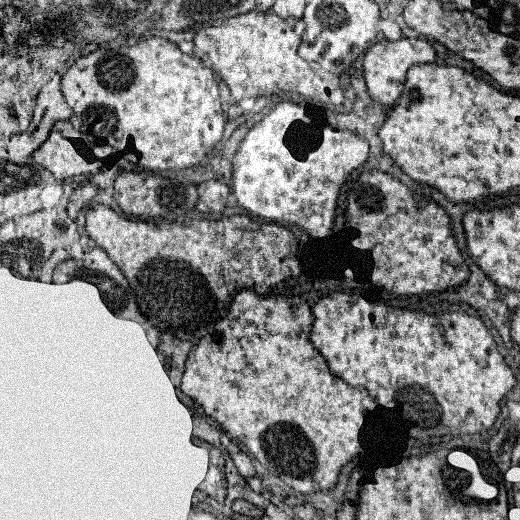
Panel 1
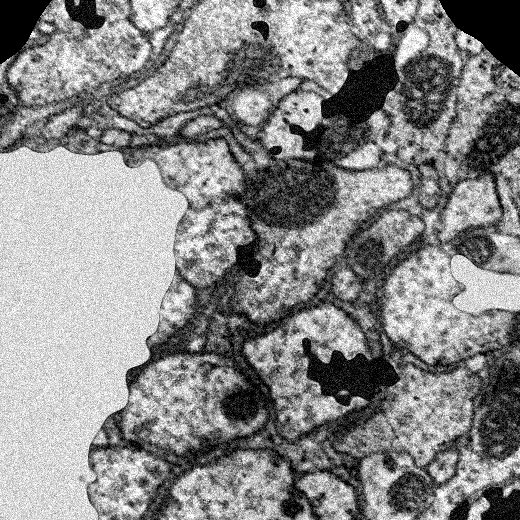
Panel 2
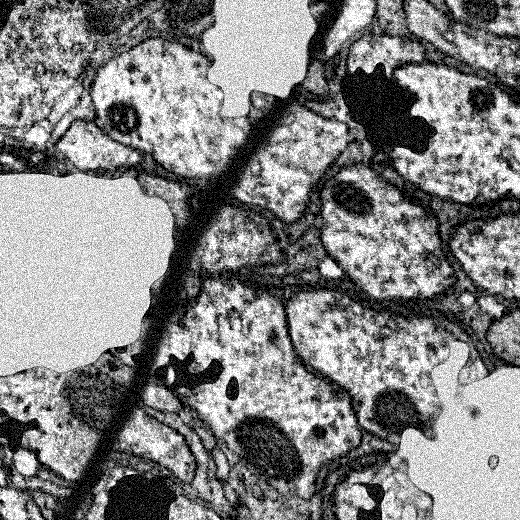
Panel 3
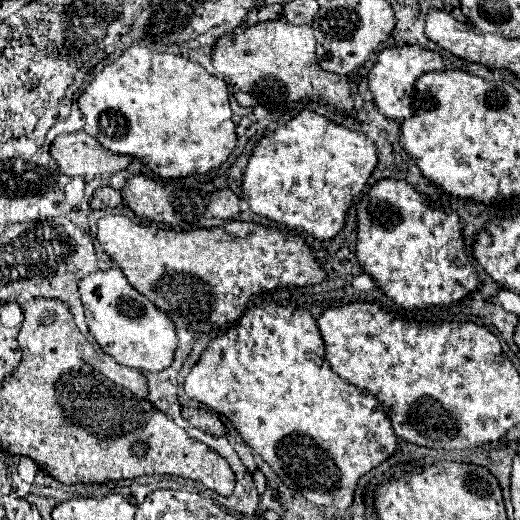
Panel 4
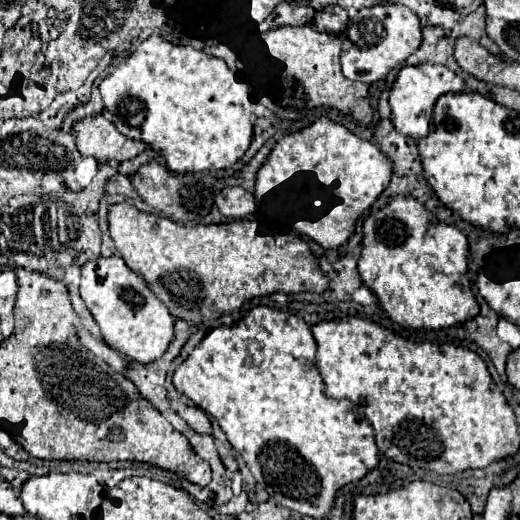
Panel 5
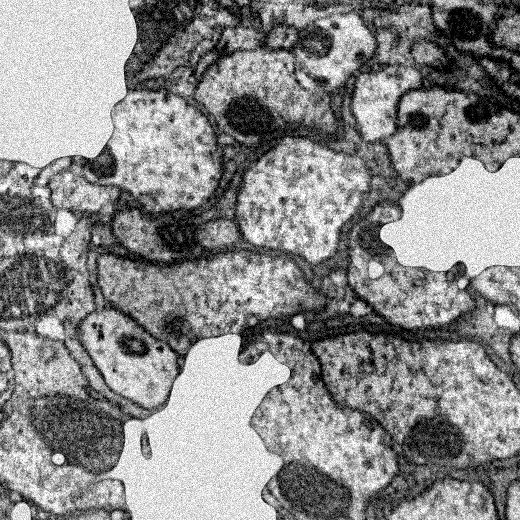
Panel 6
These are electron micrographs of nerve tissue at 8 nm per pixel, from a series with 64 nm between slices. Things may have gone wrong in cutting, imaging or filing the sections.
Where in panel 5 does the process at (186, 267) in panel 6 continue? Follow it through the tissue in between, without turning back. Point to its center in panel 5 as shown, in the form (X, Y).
(199, 273)

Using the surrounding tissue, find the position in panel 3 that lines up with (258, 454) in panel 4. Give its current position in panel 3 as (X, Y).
(222, 439)

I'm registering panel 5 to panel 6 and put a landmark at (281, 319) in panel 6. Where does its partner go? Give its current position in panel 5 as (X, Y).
(288, 298)

